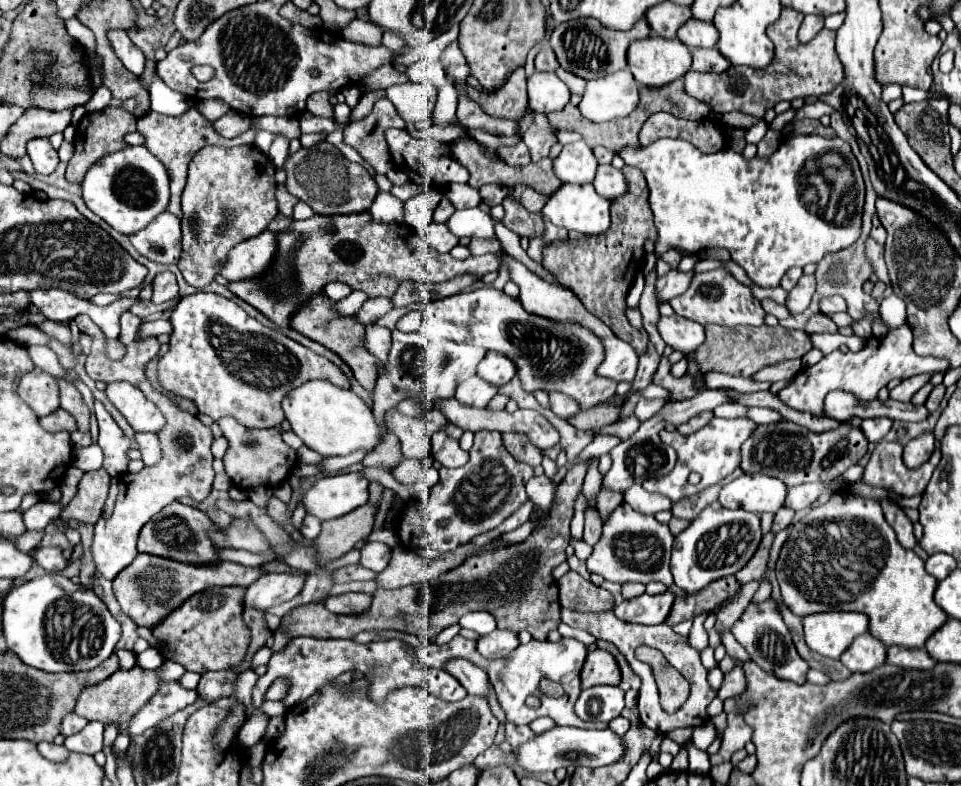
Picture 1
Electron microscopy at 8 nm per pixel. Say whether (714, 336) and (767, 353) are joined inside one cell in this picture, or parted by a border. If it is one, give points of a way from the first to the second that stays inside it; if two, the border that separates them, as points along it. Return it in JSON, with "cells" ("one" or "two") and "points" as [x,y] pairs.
{"cells":"one","points":[[740,350]]}

